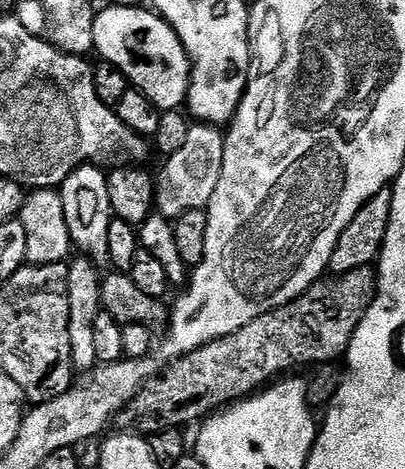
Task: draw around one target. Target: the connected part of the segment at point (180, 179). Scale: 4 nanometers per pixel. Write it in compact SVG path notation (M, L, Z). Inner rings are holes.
M199 122L191 126L185 145L164 161L165 166L157 174L155 205L158 215L176 220L189 210L207 206L220 181L225 140L222 129L216 125Z

